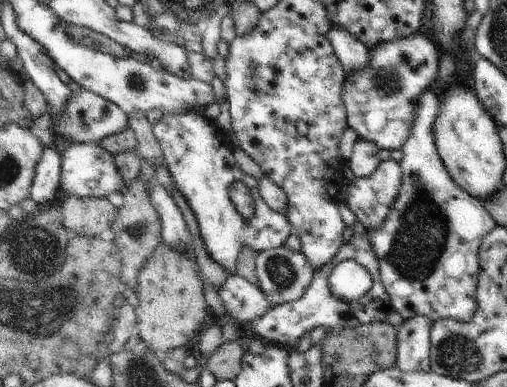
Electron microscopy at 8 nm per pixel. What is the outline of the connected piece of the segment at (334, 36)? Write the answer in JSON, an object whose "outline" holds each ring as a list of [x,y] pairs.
{"outline":[[[331,26],[328,41],[332,44],[346,74],[357,72],[369,64],[369,49],[347,29]]]}

